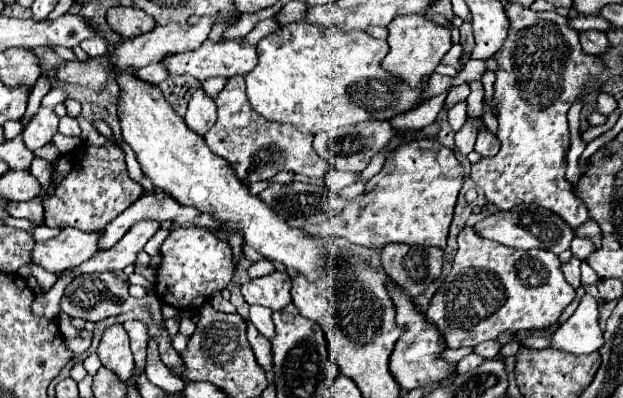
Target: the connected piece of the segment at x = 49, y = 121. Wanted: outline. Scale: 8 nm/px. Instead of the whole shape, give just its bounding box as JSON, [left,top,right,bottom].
[23,108,59,150]

